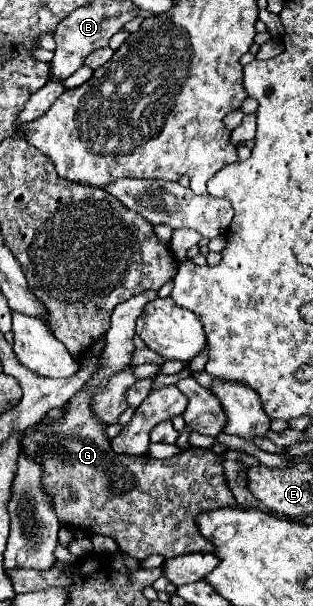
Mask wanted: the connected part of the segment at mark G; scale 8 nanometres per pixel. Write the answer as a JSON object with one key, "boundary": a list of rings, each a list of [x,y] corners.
{"boundary":[[[143,291],[129,301],[115,307],[111,317],[111,327],[105,333],[105,347],[99,353],[99,367],[91,375],[91,379],[81,387],[81,391],[75,393],[63,407],[63,415],[59,419],[45,417],[45,425],[33,425],[23,431],[23,453],[25,457],[33,459],[41,467],[41,481],[43,491],[51,497],[51,505],[55,509],[55,515],[63,527],[77,529],[87,535],[109,535],[117,541],[119,549],[137,561],[147,559],[149,555],[161,555],[165,559],[187,555],[187,553],[213,553],[215,545],[205,539],[199,531],[199,525],[195,517],[199,513],[207,513],[213,509],[223,507],[237,507],[237,501],[229,487],[225,485],[223,467],[221,467],[221,455],[211,453],[211,449],[199,449],[191,447],[185,453],[179,453],[171,459],[153,459],[145,455],[119,455],[111,447],[111,439],[107,437],[107,423],[103,423],[93,411],[91,403],[93,397],[107,387],[109,379],[121,371],[125,371],[131,365],[131,357],[135,351],[133,337],[135,337],[135,321],[143,313],[145,305],[157,299],[157,291]]]}

